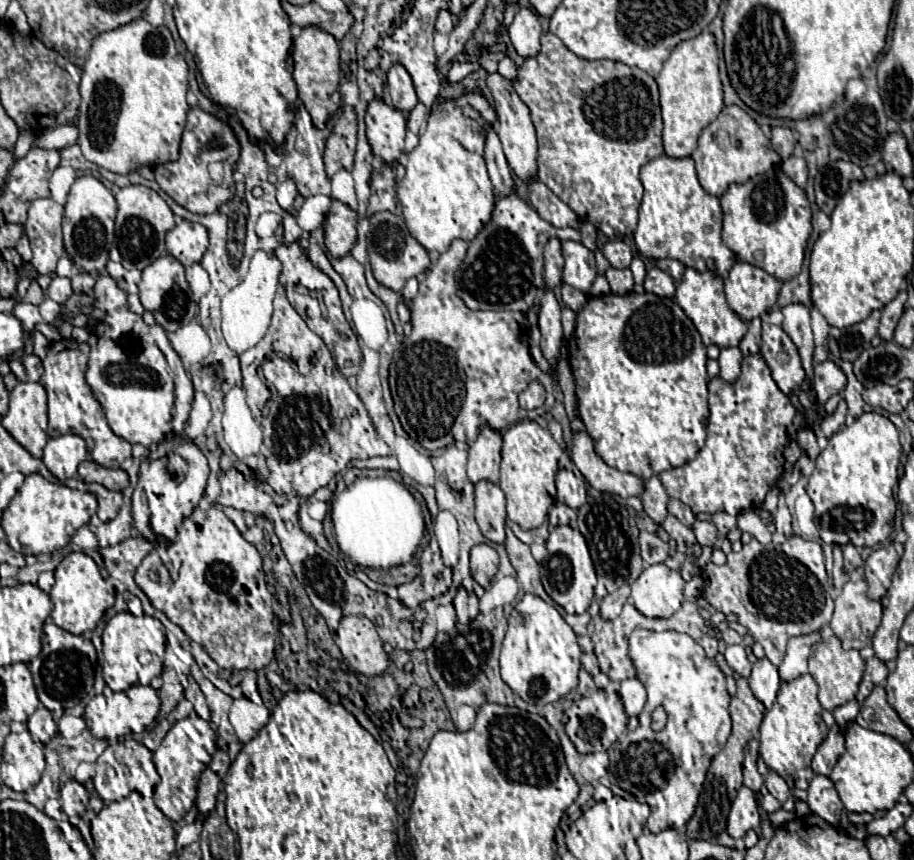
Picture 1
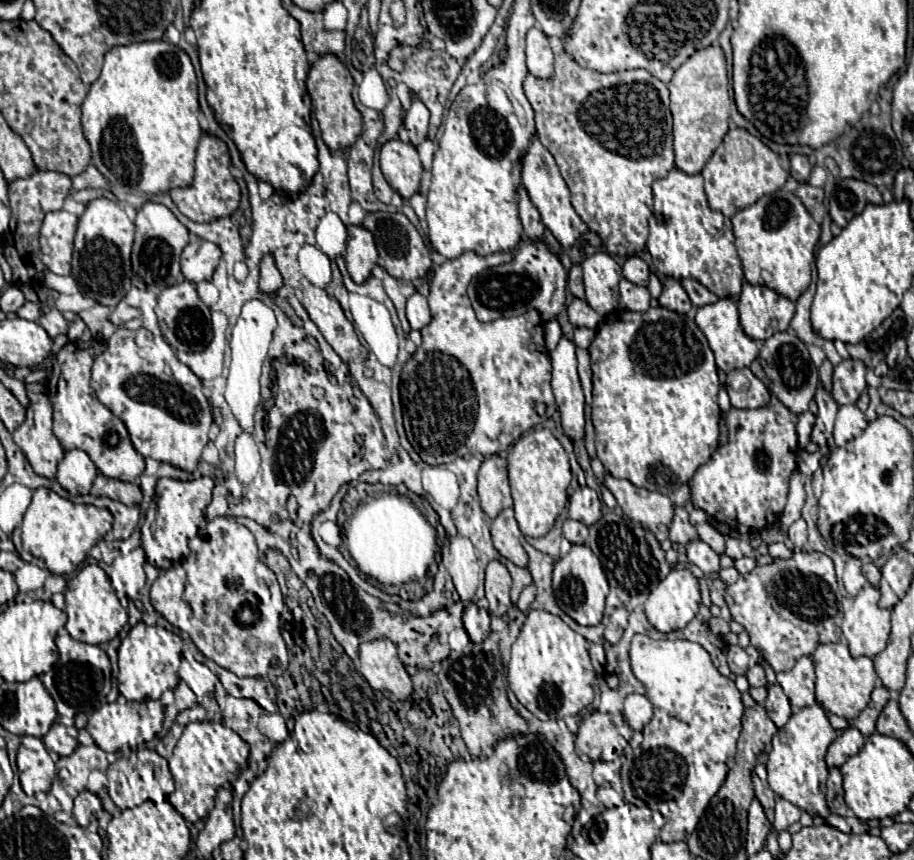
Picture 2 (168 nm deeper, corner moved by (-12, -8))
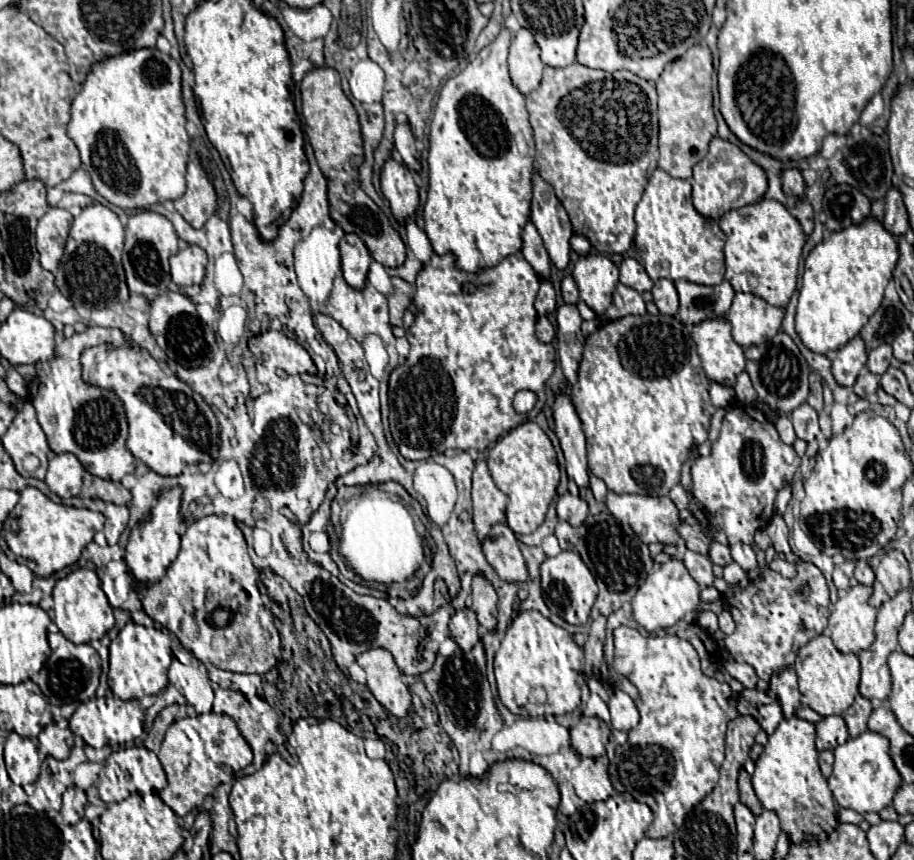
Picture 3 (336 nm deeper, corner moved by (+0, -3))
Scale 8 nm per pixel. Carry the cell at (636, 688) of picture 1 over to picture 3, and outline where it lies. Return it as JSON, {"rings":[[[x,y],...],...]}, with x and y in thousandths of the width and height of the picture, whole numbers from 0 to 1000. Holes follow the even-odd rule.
{"rings":[[[678,801],[670,803],[667,815],[665,815],[665,822],[667,822],[667,831],[670,831],[672,848],[689,850],[689,848],[694,848],[698,843],[700,831],[698,831],[698,824],[696,824],[696,820],[689,813],[687,806],[683,806]]]}

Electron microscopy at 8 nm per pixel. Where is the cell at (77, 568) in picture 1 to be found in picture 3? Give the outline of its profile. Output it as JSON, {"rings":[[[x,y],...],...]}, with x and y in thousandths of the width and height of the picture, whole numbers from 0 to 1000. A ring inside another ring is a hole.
{"rings":[[[83,662],[74,666],[70,673],[61,676],[57,687],[59,698],[59,724],[66,736],[79,748],[98,748],[103,743],[112,743],[125,729],[124,706],[118,701],[109,683],[109,673],[101,662]]]}

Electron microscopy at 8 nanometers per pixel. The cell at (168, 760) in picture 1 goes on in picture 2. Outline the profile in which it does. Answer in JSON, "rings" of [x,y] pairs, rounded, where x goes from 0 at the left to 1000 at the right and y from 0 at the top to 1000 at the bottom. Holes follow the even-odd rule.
{"rings":[[[228,838],[207,841],[190,870],[188,881],[184,884],[191,908],[191,920],[185,924],[184,931],[206,956],[225,951],[234,937],[239,916],[243,916],[245,912],[256,912],[260,907],[263,895],[269,893],[271,877],[274,867],[249,844]]]}

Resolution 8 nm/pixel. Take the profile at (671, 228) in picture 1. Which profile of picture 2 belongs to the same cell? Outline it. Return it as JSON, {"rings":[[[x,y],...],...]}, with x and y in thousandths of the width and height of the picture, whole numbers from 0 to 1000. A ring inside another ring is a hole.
{"rings":[[[737,195],[729,207],[716,212],[716,242],[711,251],[711,277],[707,288],[720,319],[740,326],[759,323],[783,344],[810,342],[814,319],[803,286],[801,258],[775,240],[766,202],[753,205]]]}

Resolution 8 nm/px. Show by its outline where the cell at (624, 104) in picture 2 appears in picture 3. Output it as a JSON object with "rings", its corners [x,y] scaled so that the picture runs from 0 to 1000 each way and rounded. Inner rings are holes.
{"rings":[[[626,73],[617,80],[597,78],[591,101],[575,110],[575,127],[584,150],[591,203],[606,217],[608,229],[624,250],[628,269],[643,276],[654,294],[685,294],[696,269],[694,243],[709,206],[720,194],[718,101],[685,80],[665,85],[643,80],[635,73]]]}

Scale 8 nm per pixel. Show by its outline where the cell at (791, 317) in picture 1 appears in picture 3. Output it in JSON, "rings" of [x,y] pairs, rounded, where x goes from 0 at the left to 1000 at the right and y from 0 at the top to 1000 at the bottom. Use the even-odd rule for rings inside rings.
{"rings":[[[877,469],[873,476],[867,478],[867,492],[869,492],[869,501],[875,510],[880,513],[891,513],[893,506],[897,503],[897,497],[895,497],[895,480],[884,471],[884,469]]]}

